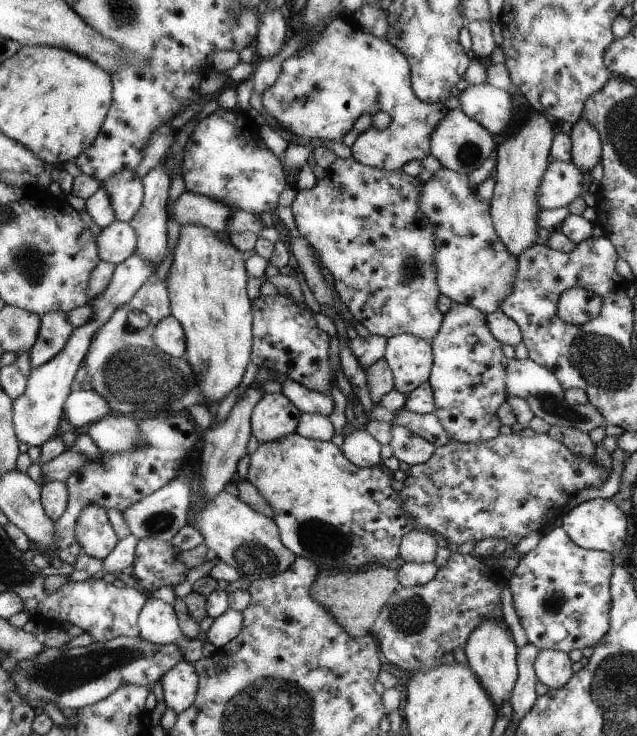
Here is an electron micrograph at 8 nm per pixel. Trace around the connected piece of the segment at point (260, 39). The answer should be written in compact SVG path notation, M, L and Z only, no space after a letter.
M277 9L268 12L266 18L262 18L260 25L254 40L254 47L258 58L262 58L260 60L262 62L276 56L284 48L284 44L287 43L288 24L280 9Z

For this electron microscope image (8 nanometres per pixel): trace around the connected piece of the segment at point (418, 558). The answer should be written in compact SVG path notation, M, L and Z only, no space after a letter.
M412 529L401 541L401 555L406 563L432 563L438 546L433 534Z

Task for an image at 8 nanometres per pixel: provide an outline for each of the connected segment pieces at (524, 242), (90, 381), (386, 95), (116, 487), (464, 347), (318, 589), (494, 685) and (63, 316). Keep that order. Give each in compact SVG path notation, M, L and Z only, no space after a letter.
M530 113L514 134L502 138L496 151L493 173L496 184L493 188L490 212L498 236L516 258L538 242L537 190L540 189L546 168L549 168L552 138L554 130L548 118L542 113Z
M156 273L138 289L137 294L126 305L116 310L105 325L102 325L93 338L89 354L82 361L81 368L77 370L76 380L73 381L75 391L95 390L99 392L109 404L110 414L116 416L144 420L156 416L160 412L180 412L191 408L196 403L205 404L203 394L199 391L197 376L191 369L184 356L171 357L153 341L155 327L171 314L169 290L167 282L162 282Z
M338 15L310 50L304 48L284 60L277 80L263 93L263 110L292 135L324 141L342 141L342 130L350 132L360 114L385 111L391 116L390 126L384 131L371 126L351 150L363 165L387 171L431 154L432 134L448 112L442 103L422 102L414 94L412 67L401 50L363 31L351 16Z
M168 414L152 420L140 422L140 432L147 442L145 447L135 451L121 453L102 453L98 462L87 460L87 463L74 471L66 480L69 488L69 502L65 514L55 520L57 538L57 556L63 561L74 564L77 556L84 554L78 544L76 534L77 518L82 509L89 504L97 504L108 510L128 509L130 505L146 495L161 489L168 480L178 474L180 458L186 458L188 450L196 444L196 424L186 414Z
M453 303L452 308L444 315L442 324L436 333L436 336L430 341L433 347L433 368L429 376L429 383L433 386L434 404L437 406L433 413L441 420L446 432L449 433L450 441L460 441L461 443L477 443L480 441L490 441L500 434L501 422L498 418L497 410L506 400L507 384L507 365L508 358L502 354L502 345L497 338L494 338L492 331L489 329L488 319L485 314L475 307Z
M368 565L364 569L346 573L322 569L310 592L313 599L321 603L351 637L364 637L372 632L375 621L389 598L401 588L397 570L398 568L382 565Z
M487 619L473 630L464 649L469 667L474 674L477 674L486 694L499 710L504 702L512 700L514 684L517 684L516 676L520 668L520 664L516 664L516 654L519 652L514 644L511 630L504 624L504 620Z
M54 311L41 317L36 342L29 350L31 370L56 357L68 344L73 330L68 313Z

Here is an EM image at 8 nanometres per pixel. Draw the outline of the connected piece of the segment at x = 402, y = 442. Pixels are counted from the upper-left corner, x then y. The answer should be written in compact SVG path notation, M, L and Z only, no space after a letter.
M403 426L391 428L391 441L389 445L393 448L394 454L404 467L419 465L426 462L436 452L437 447L426 439L412 434Z

